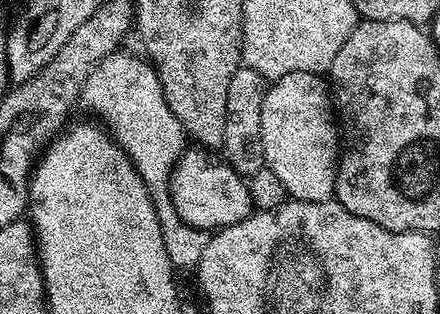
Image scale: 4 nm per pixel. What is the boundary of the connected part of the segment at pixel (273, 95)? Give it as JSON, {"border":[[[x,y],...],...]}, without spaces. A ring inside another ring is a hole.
{"border":[[[285,74],[268,87],[265,102],[261,102],[261,146],[264,165],[277,174],[290,199],[321,202],[334,197],[341,132],[333,111],[333,96],[322,75]]]}

